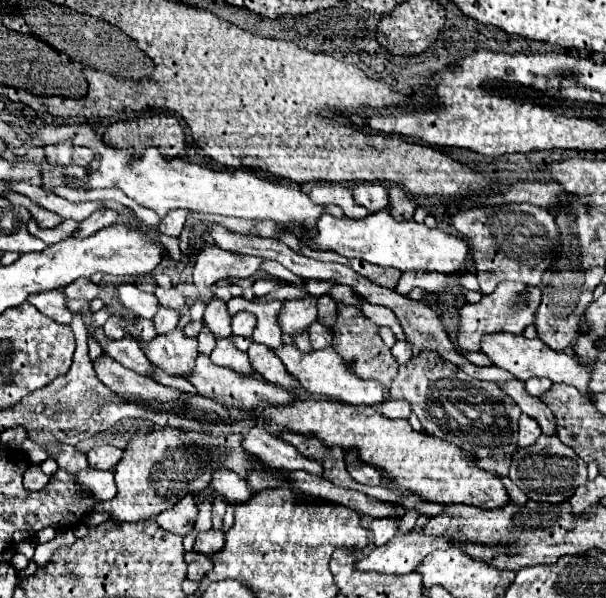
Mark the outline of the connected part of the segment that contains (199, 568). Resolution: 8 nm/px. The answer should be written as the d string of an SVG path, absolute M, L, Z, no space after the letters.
M186 552L184 556L186 564L188 564L188 574L186 578L188 580L194 580L194 582L200 582L202 576L212 568L212 560L208 556L202 556L198 552Z

